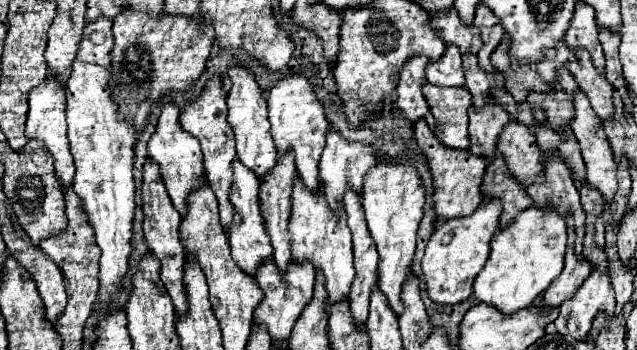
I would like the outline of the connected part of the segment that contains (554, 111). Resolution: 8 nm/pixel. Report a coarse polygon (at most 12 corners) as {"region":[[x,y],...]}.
{"region":[[556,81],[548,95],[530,93],[556,133],[572,123],[574,99]]}

